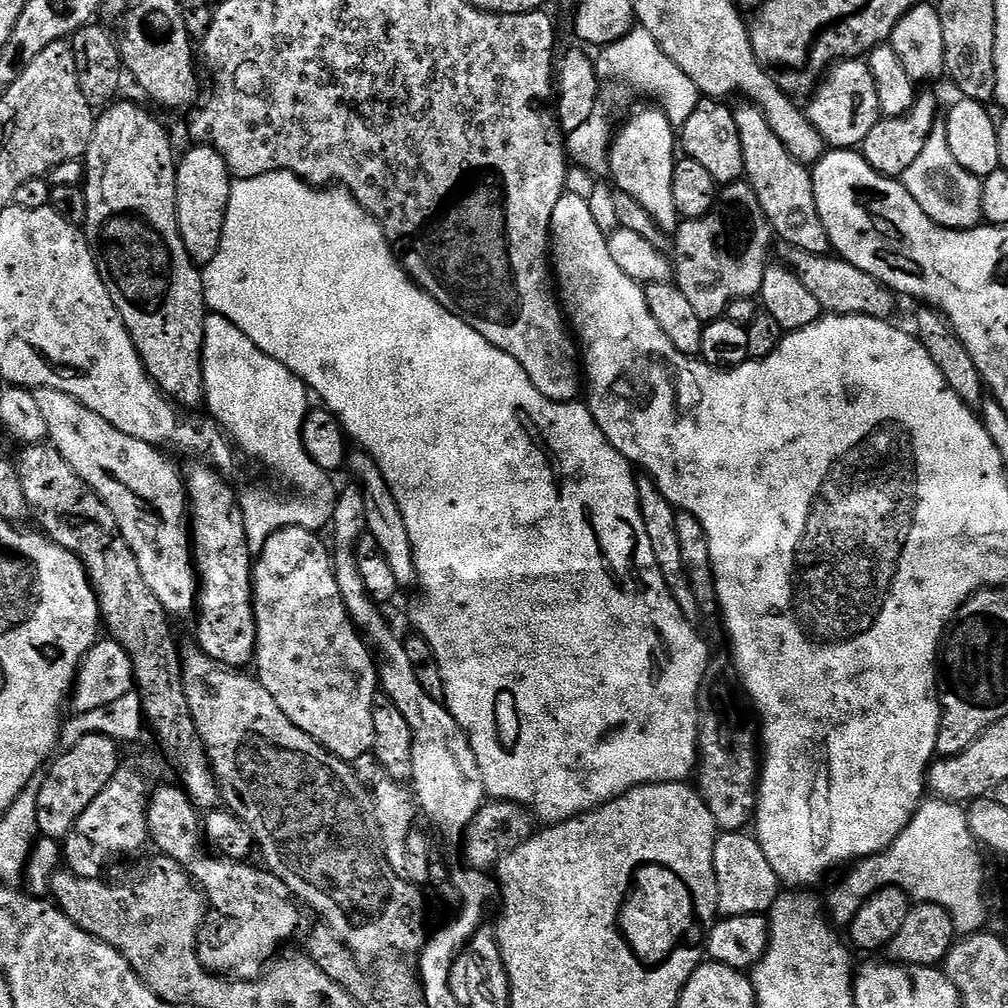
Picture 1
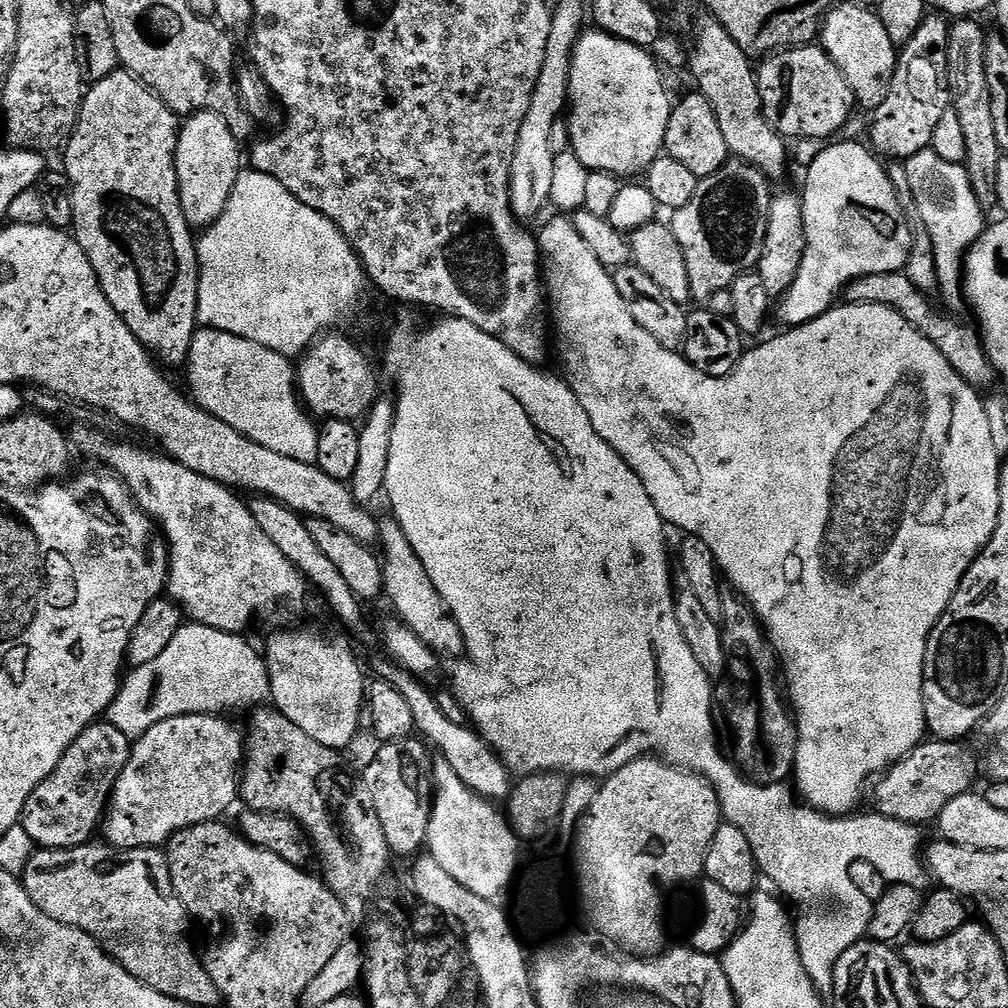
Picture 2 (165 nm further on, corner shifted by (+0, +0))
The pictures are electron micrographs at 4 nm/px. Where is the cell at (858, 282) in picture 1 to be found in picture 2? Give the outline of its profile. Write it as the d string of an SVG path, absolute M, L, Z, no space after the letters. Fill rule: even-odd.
M903 270L898 272L887 272L886 274L870 274L869 276L857 276L849 282L842 293L843 299L850 304L873 304L874 306L886 306L902 318L911 320L912 324L919 330L927 340L938 346L940 353L954 366L954 370L970 387L977 390L985 390L992 383L997 383L996 368L990 362L990 358L984 349L983 339L971 323L963 324L944 312L939 312L931 304L929 297L910 278L906 278ZM916 312L920 312L916 316ZM972 327L972 328L971 328Z

